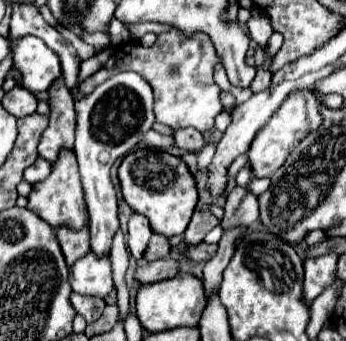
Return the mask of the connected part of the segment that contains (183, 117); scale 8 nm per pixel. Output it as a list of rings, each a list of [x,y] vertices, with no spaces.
[[[176,29],[160,33],[156,43],[144,47],[140,41],[130,41],[114,51],[112,67],[102,67],[98,73],[88,77],[80,89],[82,93],[92,93],[96,85],[118,71],[136,71],[146,77],[150,87],[154,89],[154,115],[158,123],[164,123],[174,129],[194,127],[198,131],[208,131],[214,127],[216,115],[222,111],[220,103],[220,87],[214,81],[214,67],[220,63],[220,57],[214,51],[210,39],[202,33],[184,37]]]

